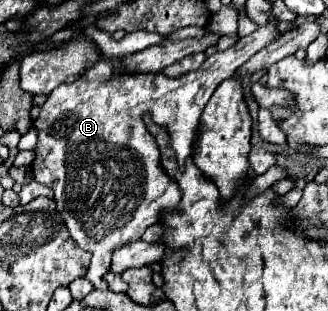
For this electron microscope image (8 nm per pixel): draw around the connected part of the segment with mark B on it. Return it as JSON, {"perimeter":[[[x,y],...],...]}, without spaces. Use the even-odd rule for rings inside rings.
{"perimeter":[[[268,22],[260,26],[250,36],[240,38],[232,48],[224,52],[216,52],[204,60],[204,64],[188,72],[180,78],[168,78],[166,74],[112,74],[112,60],[98,60],[82,78],[78,78],[72,84],[58,86],[48,96],[46,104],[42,106],[40,116],[34,120],[34,126],[38,128],[38,144],[36,144],[36,160],[32,164],[34,180],[48,184],[54,188],[54,200],[58,204],[58,212],[62,214],[72,240],[82,248],[92,252],[92,260],[86,272],[86,278],[92,282],[94,288],[108,290],[108,284],[104,282],[104,274],[110,266],[110,256],[116,248],[126,246],[128,242],[140,240],[140,236],[146,232],[146,228],[158,224],[166,212],[172,212],[180,198],[182,190],[174,178],[162,170],[160,164],[160,150],[154,140],[154,136],[148,132],[144,124],[144,114],[150,112],[152,122],[158,126],[164,126],[170,136],[170,146],[176,152],[176,162],[180,170],[184,170],[184,164],[188,156],[192,154],[192,144],[198,134],[198,124],[204,106],[208,104],[210,96],[218,88],[218,84],[226,78],[232,78],[236,70],[250,60],[256,52],[260,52],[264,46],[280,38],[284,32],[278,28],[276,22]]]}

